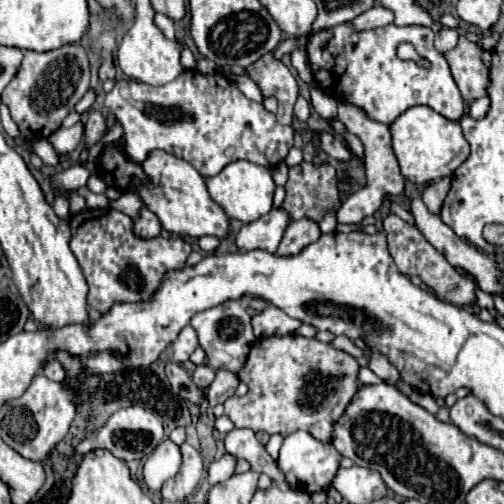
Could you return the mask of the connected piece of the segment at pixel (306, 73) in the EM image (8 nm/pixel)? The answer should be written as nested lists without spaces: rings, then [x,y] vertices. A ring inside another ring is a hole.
[[[295,48],[293,52],[291,52],[291,64],[293,64],[293,68],[297,70],[297,74],[299,74],[299,78],[303,80],[303,82],[313,82],[313,74],[311,74],[311,68],[309,68],[309,60],[307,60],[307,52],[303,50],[303,48]]]

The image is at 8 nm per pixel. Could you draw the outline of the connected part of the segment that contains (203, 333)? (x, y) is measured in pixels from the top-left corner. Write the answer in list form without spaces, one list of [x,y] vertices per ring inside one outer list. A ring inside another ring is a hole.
[[[227,300],[215,308],[203,310],[191,318],[191,326],[195,328],[199,336],[201,348],[207,352],[209,366],[213,368],[227,368],[231,372],[239,372],[245,364],[245,358],[249,354],[251,344],[255,342],[253,330],[251,330],[251,316],[241,306],[239,300]]]

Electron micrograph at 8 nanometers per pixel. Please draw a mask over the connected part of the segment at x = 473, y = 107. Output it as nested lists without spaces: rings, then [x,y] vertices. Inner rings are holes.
[[[483,96],[483,98],[469,104],[469,114],[473,118],[483,118],[487,114],[487,110],[489,110],[489,98],[487,96]]]

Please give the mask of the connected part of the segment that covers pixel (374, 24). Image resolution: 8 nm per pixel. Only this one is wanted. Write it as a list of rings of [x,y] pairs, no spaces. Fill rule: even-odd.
[[[375,6],[371,8],[369,12],[357,16],[355,20],[351,20],[353,28],[355,30],[369,30],[369,28],[379,28],[379,26],[387,26],[391,24],[395,18],[393,18],[393,12],[389,8],[383,8],[383,6]]]

